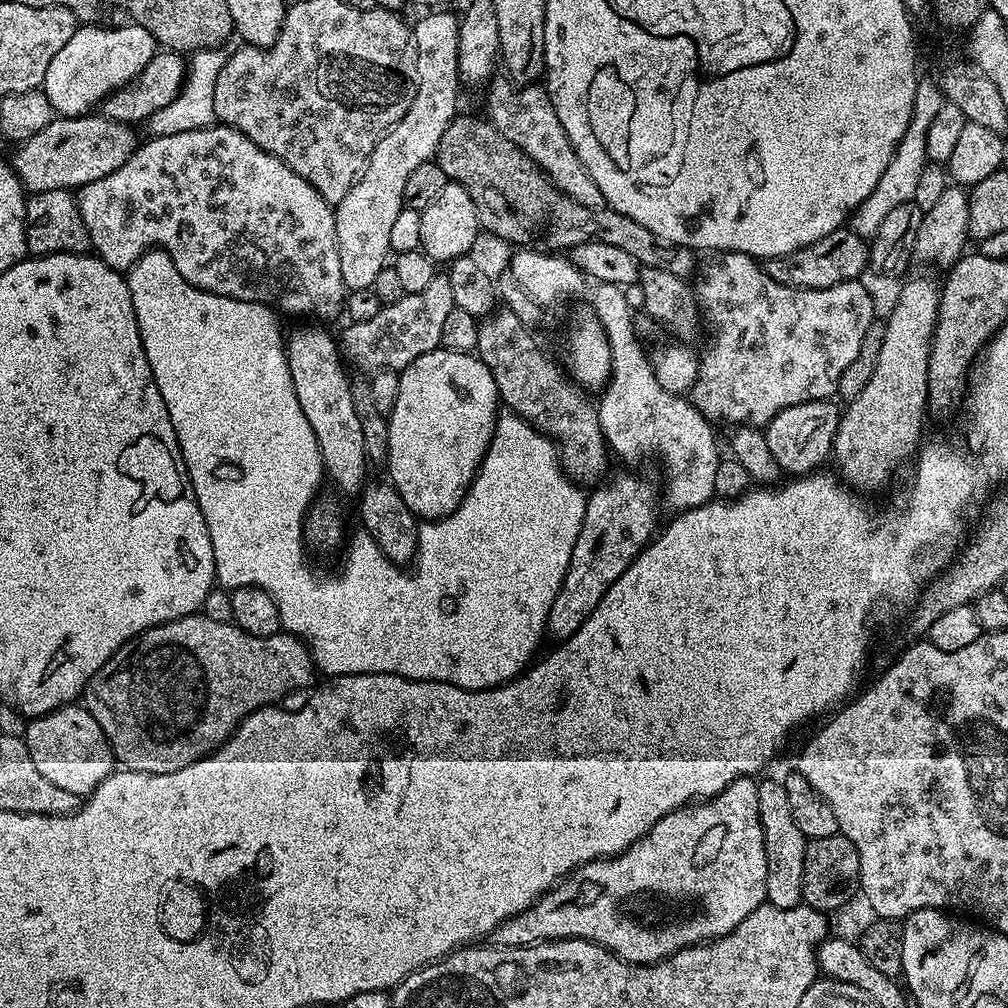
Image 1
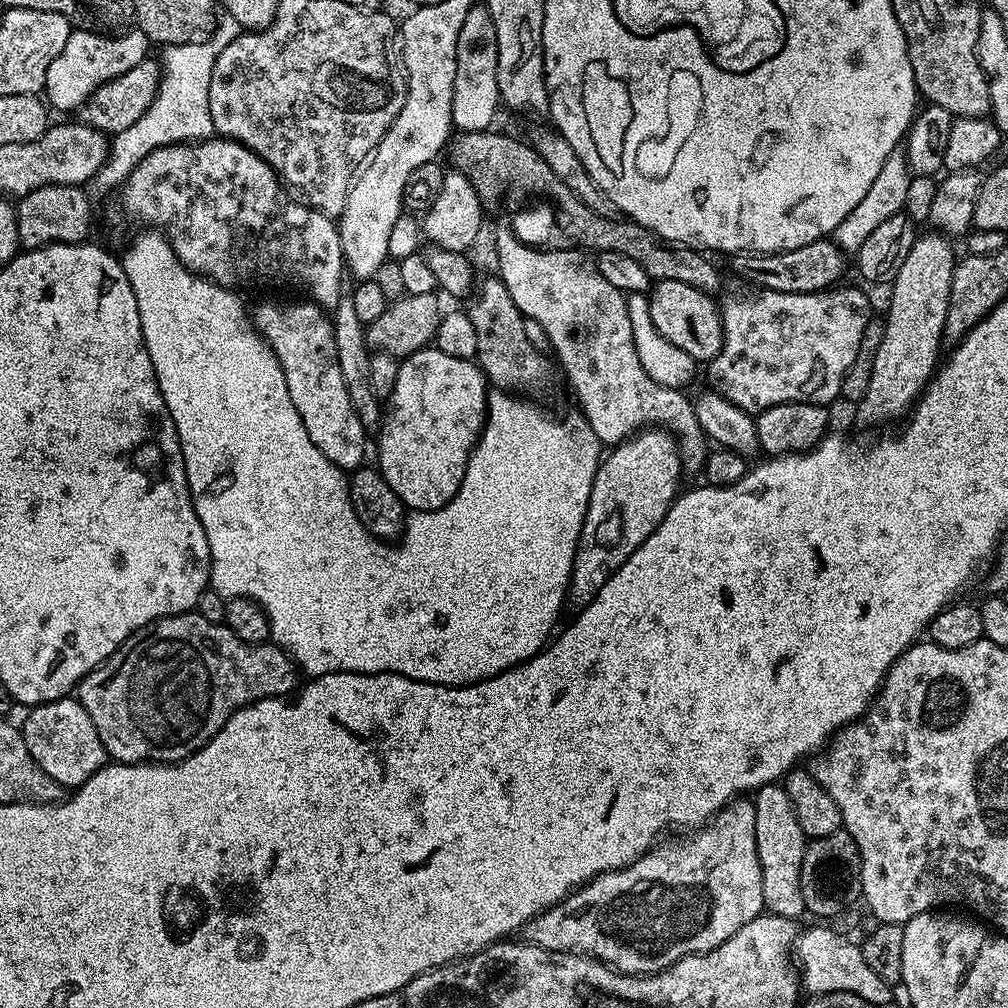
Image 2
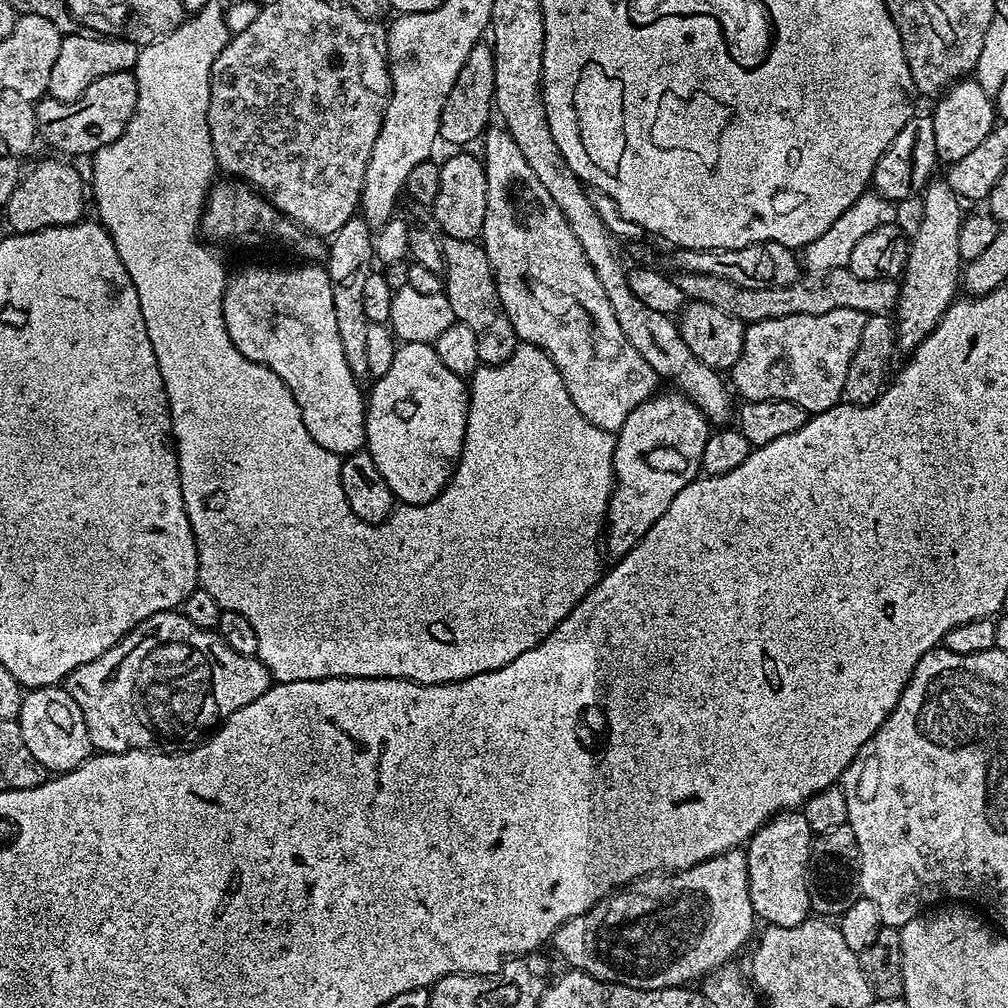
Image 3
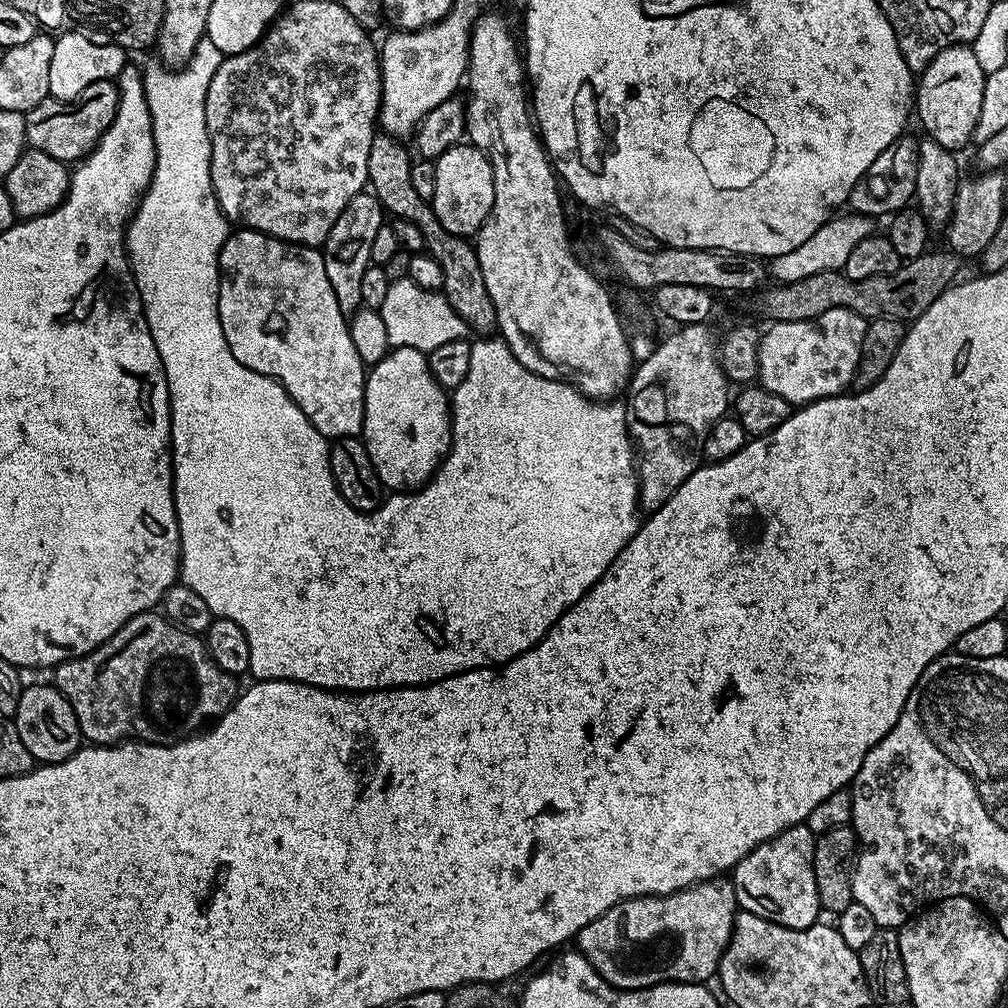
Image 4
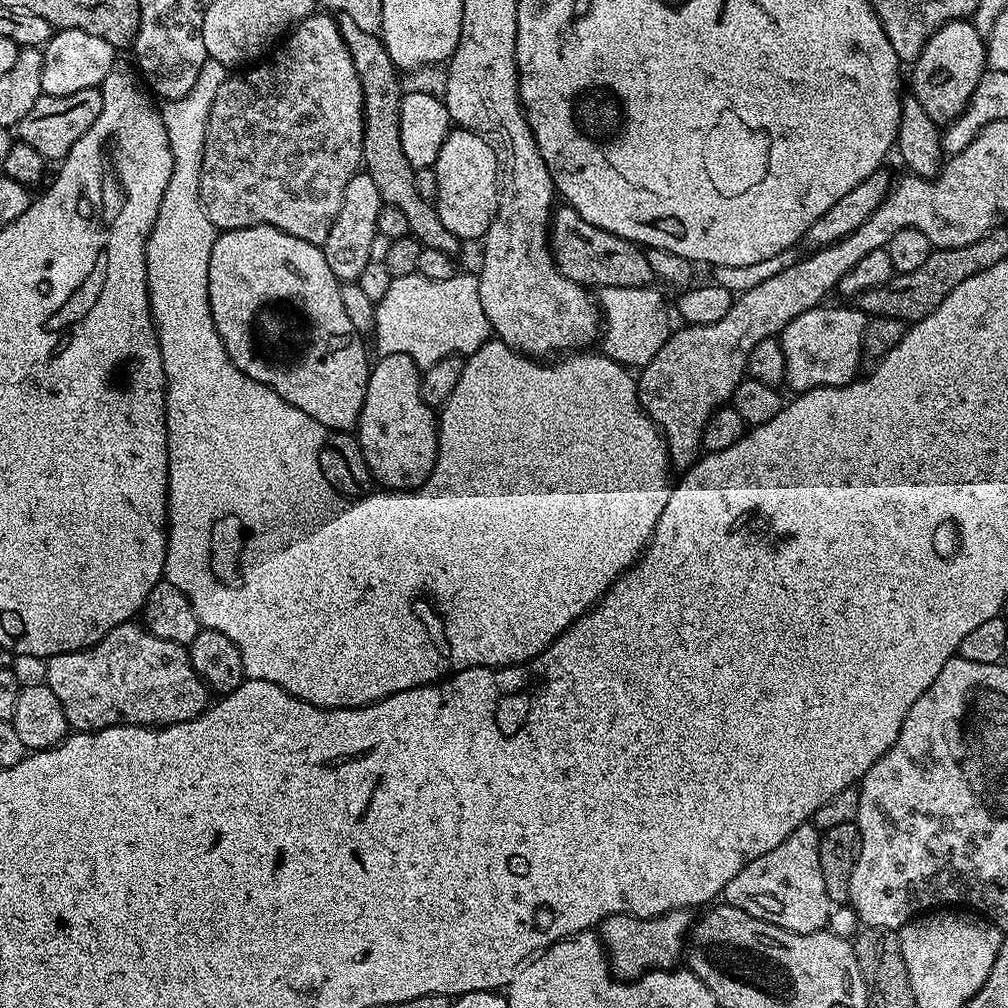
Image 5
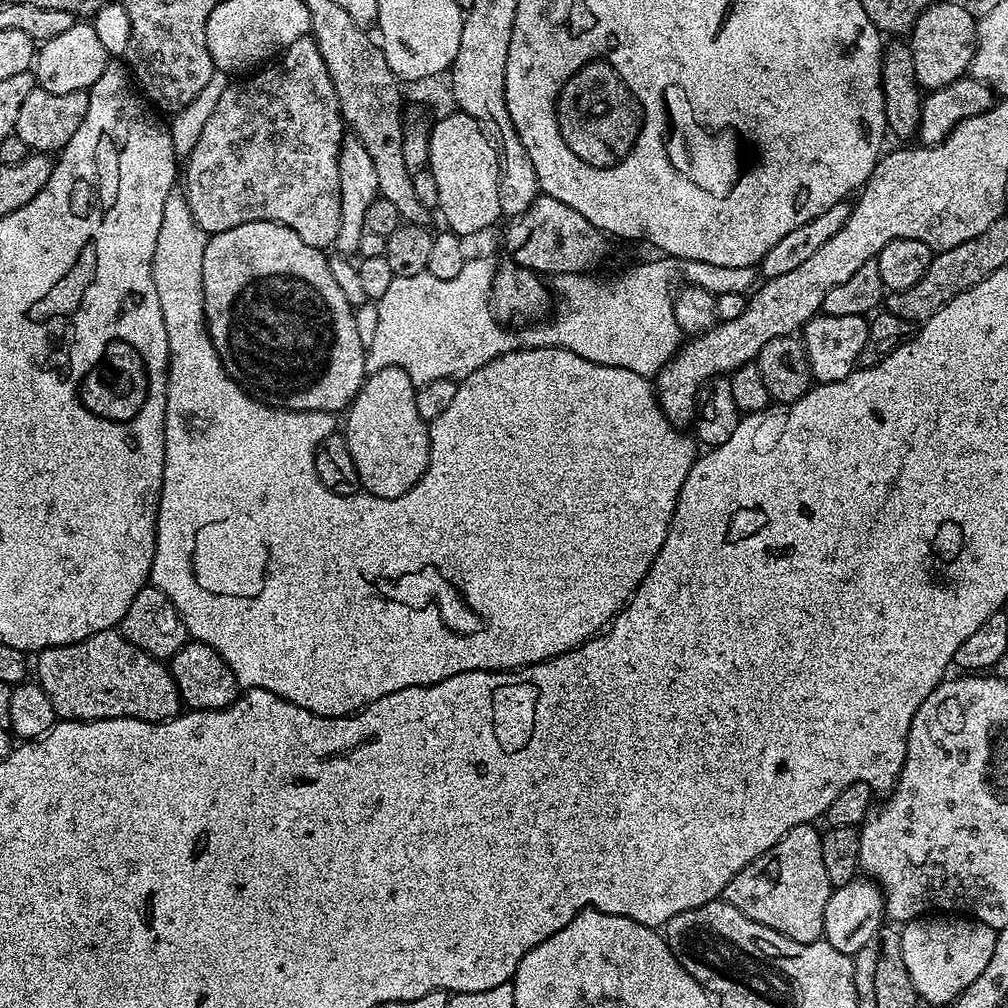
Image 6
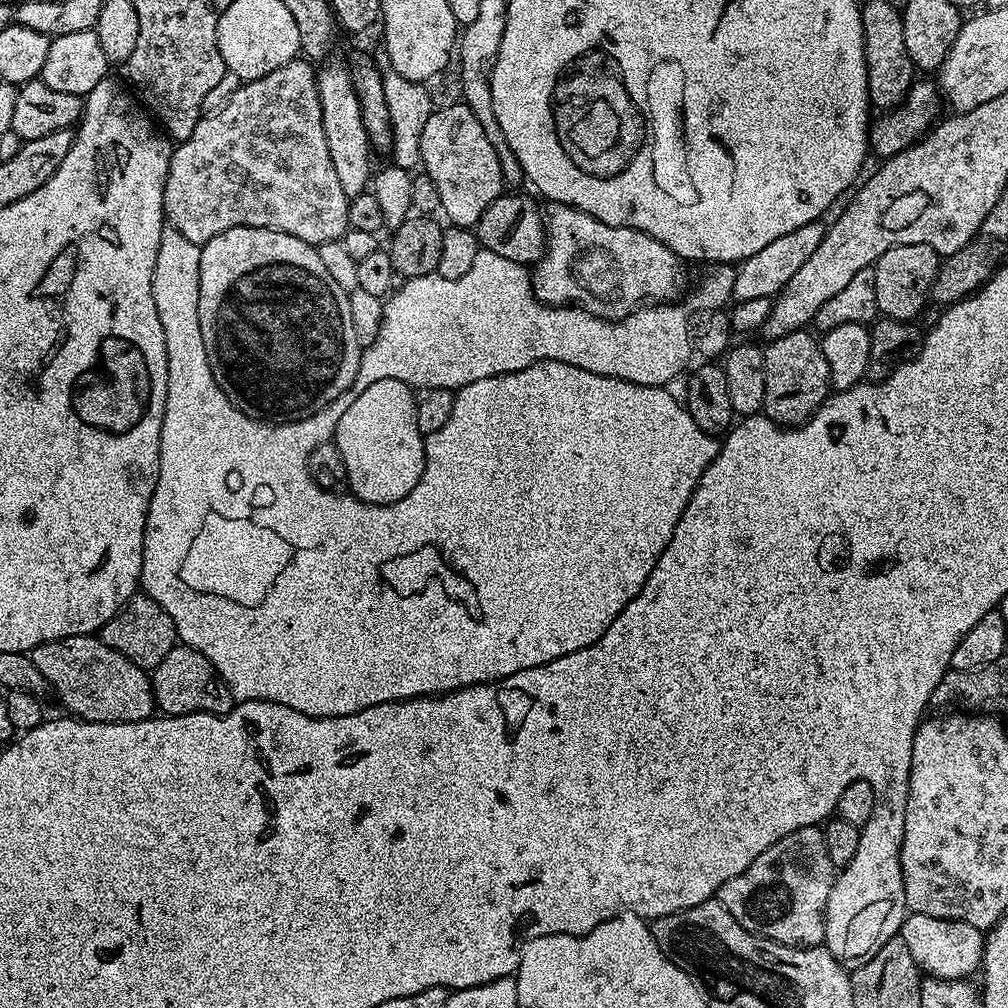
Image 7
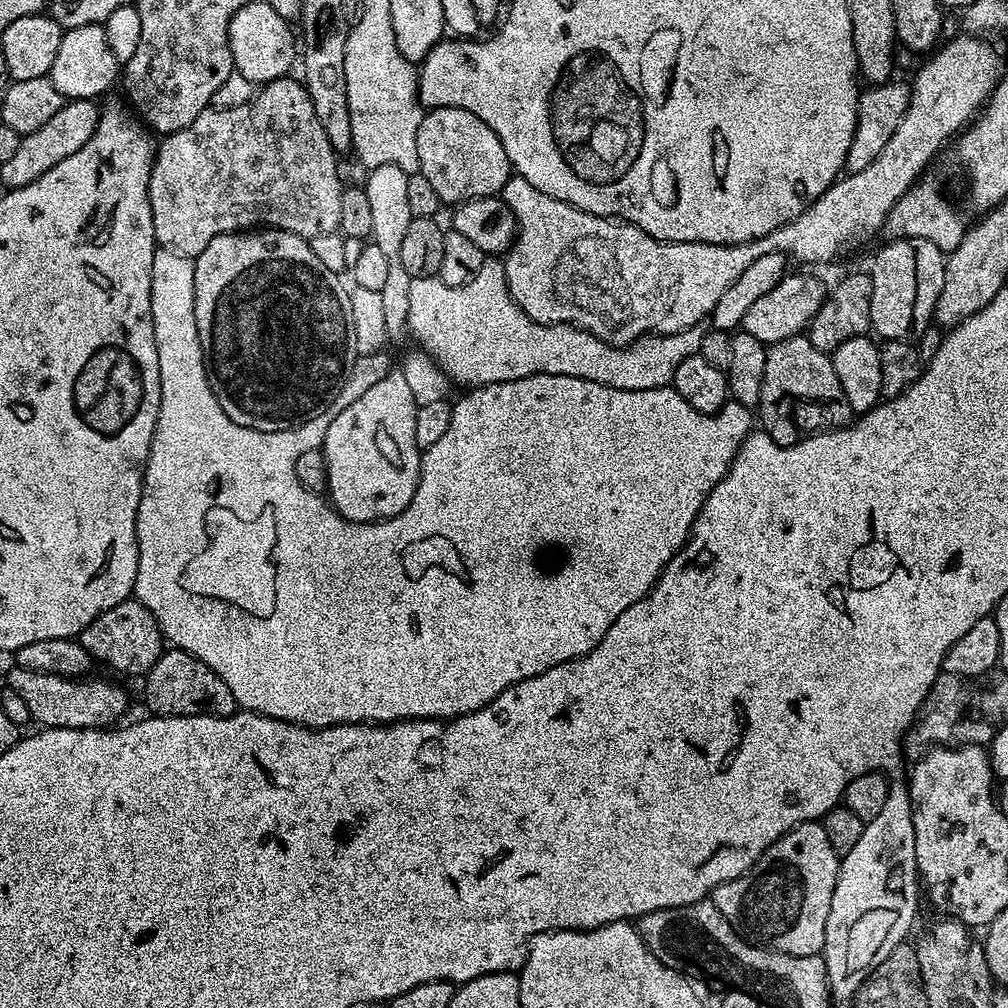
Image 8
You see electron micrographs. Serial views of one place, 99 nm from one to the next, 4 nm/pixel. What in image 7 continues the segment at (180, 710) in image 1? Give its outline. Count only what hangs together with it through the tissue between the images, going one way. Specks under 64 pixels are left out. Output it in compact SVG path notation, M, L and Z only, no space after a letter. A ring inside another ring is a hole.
M99 635L71 636L58 638L54 642L39 644L30 653L34 666L38 666L38 674L42 674L45 685L56 691L60 704L65 708L65 713L79 718L90 724L125 724L150 720L157 711L156 700L152 696L152 681L149 673L139 668L126 654L118 654L106 642L102 642Z

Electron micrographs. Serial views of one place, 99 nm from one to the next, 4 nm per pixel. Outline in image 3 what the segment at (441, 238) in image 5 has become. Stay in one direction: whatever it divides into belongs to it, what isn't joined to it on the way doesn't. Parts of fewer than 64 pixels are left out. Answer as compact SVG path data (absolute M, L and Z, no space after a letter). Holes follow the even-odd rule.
M444 236L440 240L444 255L443 293L450 302L453 317L461 324L468 324L474 330L478 342L478 358L481 364L501 364L514 354L518 337L496 289L496 276L490 266L483 243Z

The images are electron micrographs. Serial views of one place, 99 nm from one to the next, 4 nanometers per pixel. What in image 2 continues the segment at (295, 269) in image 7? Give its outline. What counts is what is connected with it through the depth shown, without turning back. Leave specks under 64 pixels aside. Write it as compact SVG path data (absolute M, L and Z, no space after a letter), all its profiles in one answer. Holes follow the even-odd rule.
M292 299L296 300L260 304L250 318L260 336L272 347L286 374L290 402L294 402L294 410L298 410L310 442L314 442L334 466L355 470L365 463L366 433L362 422L358 422L358 414L354 414L354 406L350 406L350 394L346 394L346 382L342 382L342 370L338 370L329 313L307 299Z

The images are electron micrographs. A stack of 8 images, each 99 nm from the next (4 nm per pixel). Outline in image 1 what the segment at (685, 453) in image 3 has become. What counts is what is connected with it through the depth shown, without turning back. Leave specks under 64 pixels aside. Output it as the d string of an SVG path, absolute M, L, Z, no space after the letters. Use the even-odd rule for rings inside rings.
M628 476L625 480L612 480L605 488L597 490L593 496L587 497L584 506L584 524L578 534L578 542L574 542L574 550L570 554L570 566L566 566L566 574L562 578L562 586L554 598L548 611L546 625L547 635L553 636L553 641L569 640L577 630L590 618L590 614L602 602L606 590L614 586L614 582L621 576L636 559L636 556L653 539L652 527L656 524L656 510L652 502L652 494L640 480Z

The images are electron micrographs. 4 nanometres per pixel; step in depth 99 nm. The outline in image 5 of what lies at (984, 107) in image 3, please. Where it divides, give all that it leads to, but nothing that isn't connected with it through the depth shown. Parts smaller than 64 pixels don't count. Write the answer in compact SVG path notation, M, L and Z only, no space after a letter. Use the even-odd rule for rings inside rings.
M971 19L950 20L926 42L922 54L911 65L910 95L922 102L937 126L947 126L970 102L978 78L986 71L986 40Z

